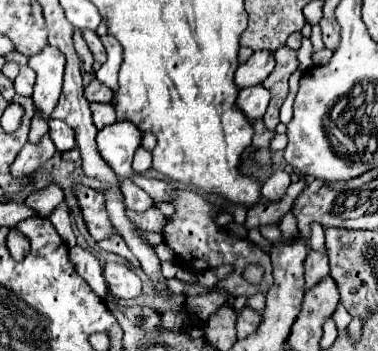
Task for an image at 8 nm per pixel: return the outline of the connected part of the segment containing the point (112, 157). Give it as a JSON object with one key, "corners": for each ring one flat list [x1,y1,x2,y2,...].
{"corners":[[115,122,97,132,97,148,101,158,113,168,119,178,131,178,131,162,141,144,141,130,133,122]]}

